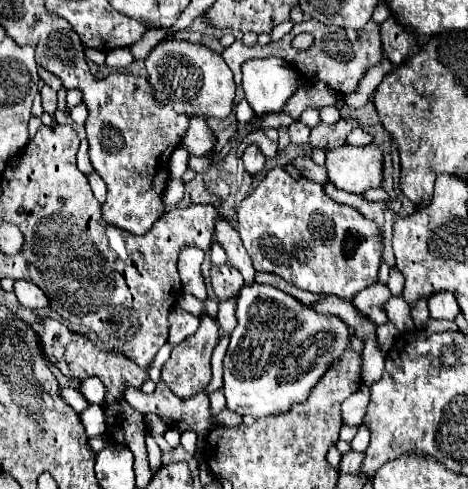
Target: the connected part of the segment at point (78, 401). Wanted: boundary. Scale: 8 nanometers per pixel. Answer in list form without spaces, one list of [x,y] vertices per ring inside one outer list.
[[[63,388],[61,390],[61,396],[63,396],[63,400],[67,402],[67,404],[71,404],[77,412],[83,412],[83,410],[87,410],[91,404],[89,404],[89,400],[79,392],[79,388]]]

